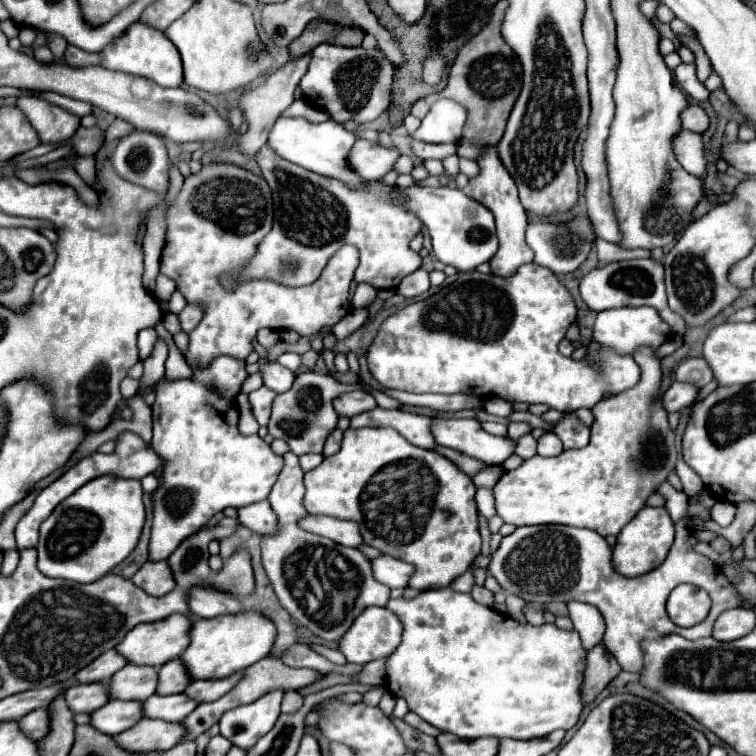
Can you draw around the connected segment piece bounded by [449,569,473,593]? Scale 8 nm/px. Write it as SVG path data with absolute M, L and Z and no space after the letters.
M467 569L461 577L457 577L449 587L455 589L455 591L465 591L465 593L469 593L471 587L473 587L473 573L471 573L471 569Z

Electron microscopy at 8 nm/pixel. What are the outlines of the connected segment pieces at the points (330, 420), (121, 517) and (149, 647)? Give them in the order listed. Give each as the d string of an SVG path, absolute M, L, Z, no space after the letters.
M315 371L299 373L293 387L287 393L277 395L273 401L273 413L269 419L269 435L273 439L287 441L295 455L321 453L325 439L337 427L337 411L333 409L333 399L341 393L354 390L365 390L365 388L360 382L343 385L335 381L331 375L321 375Z
M101 475L79 487L41 523L37 567L47 577L93 583L119 565L137 545L145 523L143 489L137 479Z
M171 615L171 619L163 619L159 623L133 627L123 643L119 643L119 647L115 649L127 659L127 663L161 667L163 663L177 659L185 651L189 643L189 627L189 617Z

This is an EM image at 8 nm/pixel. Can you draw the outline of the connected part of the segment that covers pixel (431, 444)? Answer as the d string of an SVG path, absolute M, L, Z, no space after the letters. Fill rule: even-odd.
M375 407L371 411L359 413L351 417L351 429L359 427L391 427L399 435L403 435L409 443L423 447L423 449L435 449L437 443L431 435L431 417L401 411L401 409L381 409Z

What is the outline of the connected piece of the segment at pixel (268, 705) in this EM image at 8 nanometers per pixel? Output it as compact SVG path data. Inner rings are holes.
M275 689L253 701L251 705L239 705L227 711L221 721L221 735L231 739L233 745L247 749L253 747L279 717L279 703L283 699L283 689Z

